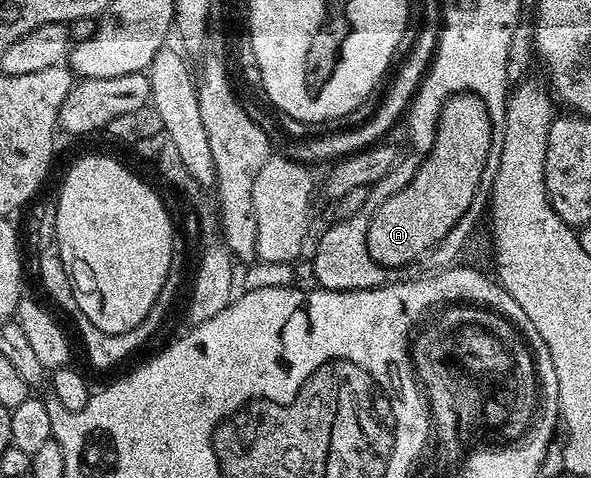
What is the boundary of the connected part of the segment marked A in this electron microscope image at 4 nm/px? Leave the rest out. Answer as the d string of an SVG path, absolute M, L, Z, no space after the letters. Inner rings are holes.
M458 92L446 100L443 110L437 119L437 133L431 150L425 155L425 161L419 166L415 178L403 186L395 194L387 196L385 200L372 209L367 226L367 254L376 264L381 265L386 270L401 268L404 264L409 264L412 260L417 260L420 256L428 257L433 249L467 214L467 206L471 206L471 198L475 198L477 191L483 187L481 180L485 176L485 167L490 167L489 151L495 148L495 131L493 119L489 117L487 106L481 101L481 97L473 92Z

